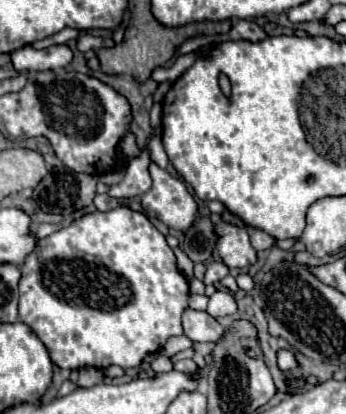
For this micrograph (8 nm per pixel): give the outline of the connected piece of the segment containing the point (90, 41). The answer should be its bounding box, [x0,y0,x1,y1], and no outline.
[76,33,104,53]

